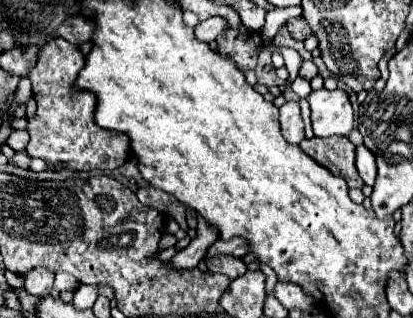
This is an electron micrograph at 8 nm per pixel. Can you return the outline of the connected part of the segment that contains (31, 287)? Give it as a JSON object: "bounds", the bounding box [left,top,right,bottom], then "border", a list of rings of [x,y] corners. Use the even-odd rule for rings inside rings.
{"bounds":[25,267,53,297],"border":[[[35,267],[25,275],[25,291],[35,297],[47,297],[53,289],[53,273],[43,267]]]}

